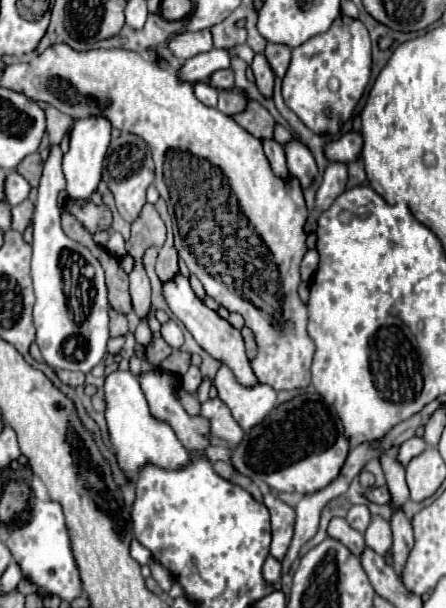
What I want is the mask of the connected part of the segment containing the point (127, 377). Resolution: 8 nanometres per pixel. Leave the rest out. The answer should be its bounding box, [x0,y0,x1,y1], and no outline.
[105,371,189,479]

